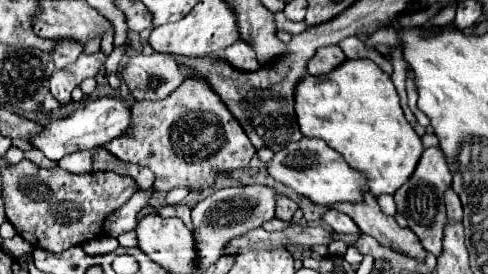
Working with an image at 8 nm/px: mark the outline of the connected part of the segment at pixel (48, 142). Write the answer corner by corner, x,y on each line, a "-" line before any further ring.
105,96
97,100
89,100
87,106
75,110
71,116
57,120
49,124
41,134
35,134
31,138
31,144
51,160
61,160
63,156
77,152
77,150
95,150
97,146
107,144
109,140
125,134
125,130
131,126
129,120
129,106
119,96

